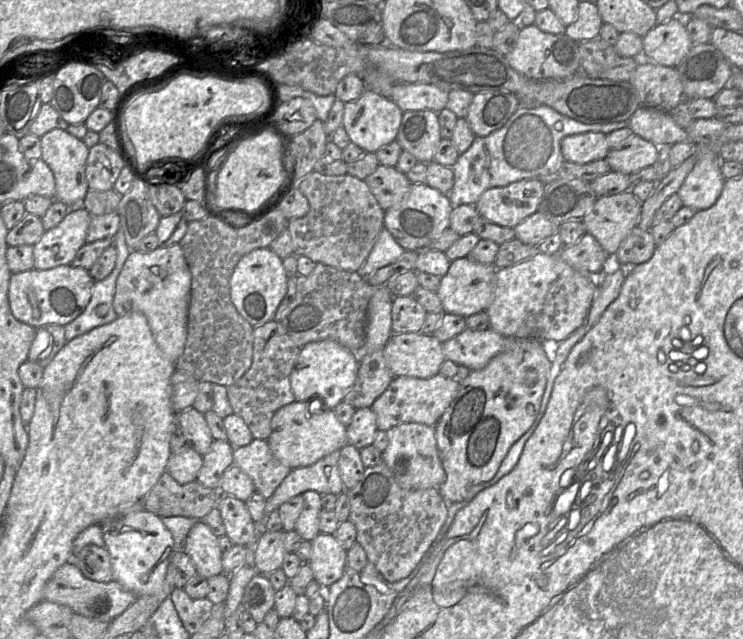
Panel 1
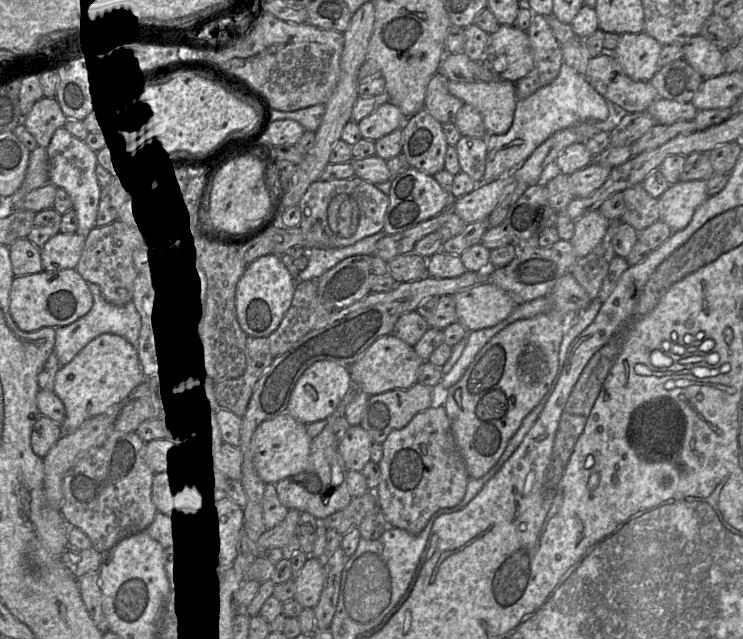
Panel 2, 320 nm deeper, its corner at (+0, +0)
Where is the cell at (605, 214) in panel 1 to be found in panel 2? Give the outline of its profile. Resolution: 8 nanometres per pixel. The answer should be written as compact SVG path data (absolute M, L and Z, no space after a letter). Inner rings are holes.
M599 210L591 211L575 221L570 242L578 257L589 254L606 234L611 221Z

